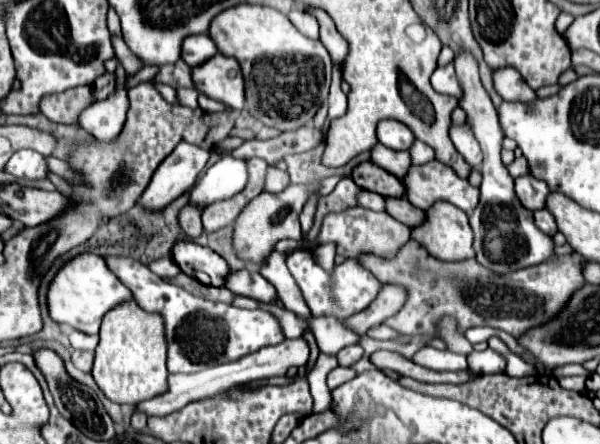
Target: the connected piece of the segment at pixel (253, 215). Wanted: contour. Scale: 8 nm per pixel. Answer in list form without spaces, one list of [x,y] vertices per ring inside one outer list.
[[[320,181],[306,183],[306,185],[288,185],[280,193],[260,193],[256,199],[252,199],[252,203],[244,207],[244,211],[238,215],[234,223],[234,247],[238,257],[260,265],[280,239],[302,241],[304,233],[300,229],[298,215],[302,207],[308,203],[308,199],[318,193],[320,193]]]

